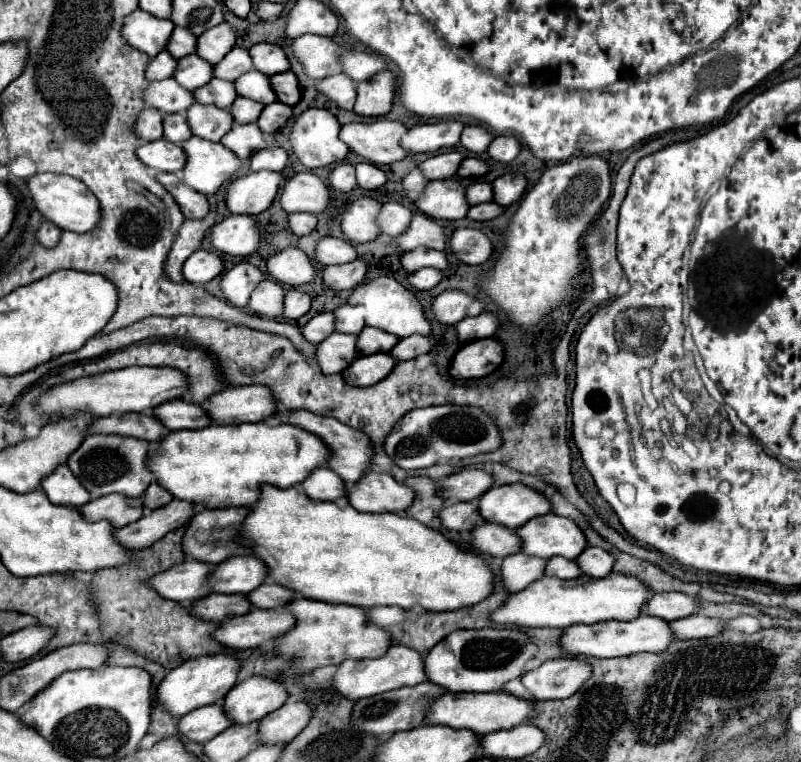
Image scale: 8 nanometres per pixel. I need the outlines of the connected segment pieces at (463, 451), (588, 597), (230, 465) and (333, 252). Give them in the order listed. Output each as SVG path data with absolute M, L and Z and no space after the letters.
M443 404L443 406L429 406L429 408L415 408L415 410L411 410L411 412L407 412L399 422L397 422L397 426L395 426L395 430L391 430L391 434L387 436L387 440L385 440L385 452L393 458L393 462L397 464L397 466L401 466L401 468L405 468L405 470L417 470L417 468L429 468L429 466L433 466L435 462L437 462L437 458L441 458L441 460L451 460L451 458L471 458L471 456L477 456L477 454L487 454L487 452L495 452L495 450L499 450L501 448L501 444L503 444L503 438L501 438L501 434L499 434L499 428L495 426L495 422L487 416L487 412L483 412L481 408L475 408L475 406L457 406L457 404Z
M611 572L605 578L579 576L573 580L561 580L555 576L543 576L539 582L527 586L527 590L511 594L509 602L501 610L491 614L497 624L515 624L525 628L569 628L573 624L595 624L607 620L631 622L639 618L643 606L649 602L649 586L637 576L625 576Z
M211 424L207 430L177 430L159 444L159 454L151 458L155 478L167 486L175 498L203 504L205 508L255 506L263 484L291 488L301 484L313 470L331 458L329 446L293 424Z
M323 238L317 244L317 262L329 266L329 264L345 264L353 262L357 258L357 250L351 242L341 238Z

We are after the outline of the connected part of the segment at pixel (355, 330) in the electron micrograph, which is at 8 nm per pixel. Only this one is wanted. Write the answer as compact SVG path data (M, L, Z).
M339 306L335 310L335 330L345 334L359 334L365 328L365 318L359 306Z

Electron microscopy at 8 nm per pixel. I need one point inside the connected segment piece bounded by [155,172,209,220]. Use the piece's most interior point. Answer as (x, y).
(193, 205)

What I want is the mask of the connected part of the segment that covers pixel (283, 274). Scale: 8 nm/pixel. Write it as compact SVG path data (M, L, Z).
M287 248L267 260L267 272L281 284L301 286L315 278L315 264L303 250Z

